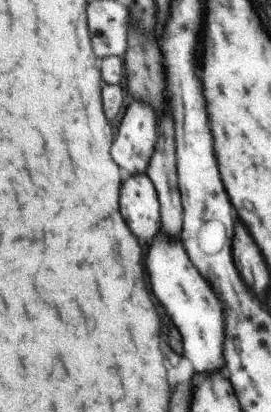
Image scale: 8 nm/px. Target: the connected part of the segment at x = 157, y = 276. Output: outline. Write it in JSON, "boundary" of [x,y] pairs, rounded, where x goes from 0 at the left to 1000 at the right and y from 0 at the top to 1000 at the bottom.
{"boundary":[[[601,566],[601,575],[557,600],[550,609],[550,672],[565,687],[565,706],[594,740],[631,765],[638,784],[675,813],[683,833],[683,862],[712,876],[727,905],[793,900],[830,891],[823,867],[823,833],[838,828],[838,779],[823,779],[823,735],[801,721],[786,692],[756,667],[727,653],[712,629],[697,624],[697,609],[683,604],[683,590],[668,575],[624,575]]]}

